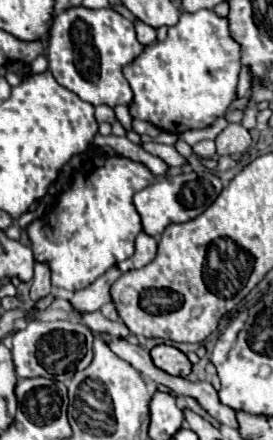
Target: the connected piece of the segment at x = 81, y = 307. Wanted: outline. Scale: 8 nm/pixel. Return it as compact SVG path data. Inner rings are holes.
M110 268L110 272L102 274L98 280L94 280L94 284L90 284L88 288L84 290L78 290L74 292L70 304L76 312L80 314L88 314L88 312L94 312L94 310L100 310L104 304L108 304L112 298L110 298L110 286L118 280L120 272L118 268Z

